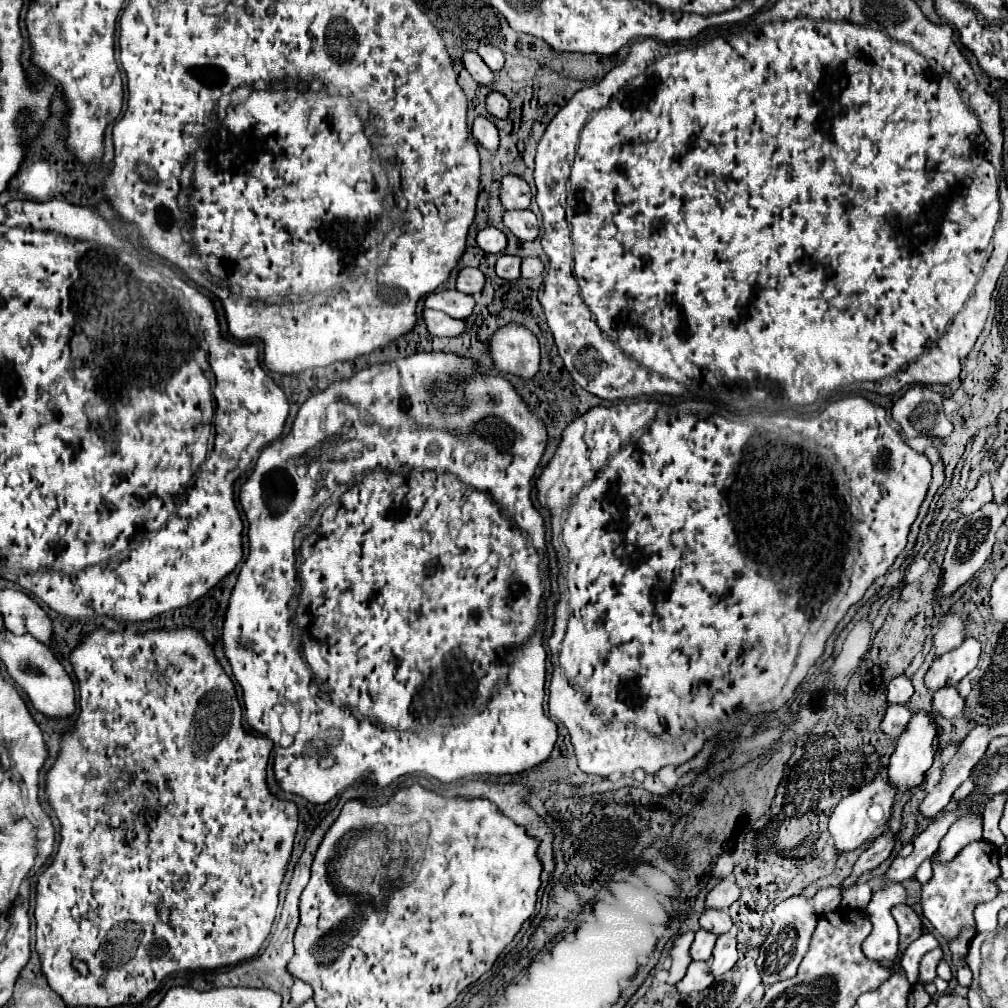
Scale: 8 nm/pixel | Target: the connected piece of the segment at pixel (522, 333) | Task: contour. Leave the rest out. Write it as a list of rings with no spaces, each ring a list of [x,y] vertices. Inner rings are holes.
[[[522,325],[498,329],[490,341],[490,351],[502,373],[514,373],[522,379],[532,379],[538,373],[540,345],[534,333]]]

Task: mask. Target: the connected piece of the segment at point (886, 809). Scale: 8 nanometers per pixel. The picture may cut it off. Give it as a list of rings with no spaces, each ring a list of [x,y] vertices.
[[[878,771],[868,785],[860,787],[858,791],[850,793],[848,797],[844,797],[830,817],[830,833],[836,841],[836,849],[840,853],[854,851],[862,843],[866,843],[868,837],[872,837],[880,827],[884,827],[890,819],[890,809],[892,809],[896,793],[898,793],[896,787],[892,787],[888,783],[888,775],[884,771]]]

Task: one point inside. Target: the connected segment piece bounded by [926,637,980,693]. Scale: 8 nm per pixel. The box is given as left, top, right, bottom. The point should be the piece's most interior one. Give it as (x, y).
(947, 670)

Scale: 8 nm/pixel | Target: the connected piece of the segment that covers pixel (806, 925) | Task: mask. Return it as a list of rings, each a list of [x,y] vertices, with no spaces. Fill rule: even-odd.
[[[792,895],[784,901],[780,901],[778,905],[774,905],[774,909],[772,909],[772,923],[774,925],[772,925],[772,929],[760,949],[758,961],[756,961],[756,967],[758,967],[762,981],[766,985],[774,985],[776,981],[790,979],[796,975],[796,969],[808,951],[812,931],[816,927],[816,919],[818,919],[818,913],[814,911],[810,899],[806,899],[802,895]]]

